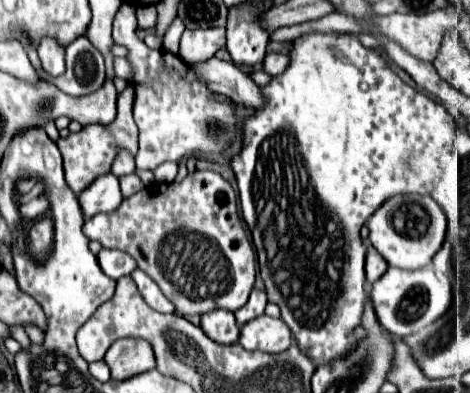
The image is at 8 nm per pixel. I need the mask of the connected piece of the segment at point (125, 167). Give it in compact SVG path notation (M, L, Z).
M120 149L120 153L116 155L116 161L114 161L114 165L112 165L112 173L114 173L116 177L122 177L122 175L130 175L134 169L136 169L134 157L128 155L126 149Z

